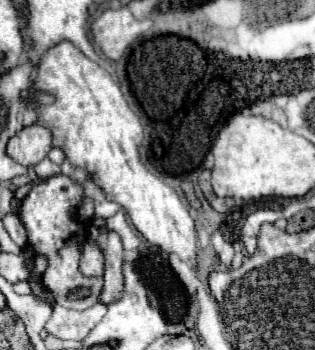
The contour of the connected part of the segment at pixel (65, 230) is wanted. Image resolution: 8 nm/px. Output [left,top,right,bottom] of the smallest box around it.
[20,174,102,310]

